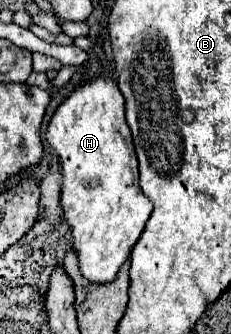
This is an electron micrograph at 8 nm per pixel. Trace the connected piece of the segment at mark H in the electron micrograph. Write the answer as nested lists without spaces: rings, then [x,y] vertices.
[[[102,75],[78,87],[56,109],[46,131],[46,141],[60,157],[62,165],[60,205],[64,209],[64,219],[72,231],[72,251],[78,259],[78,269],[90,283],[100,285],[112,283],[112,279],[116,279],[116,273],[120,271],[120,265],[124,265],[124,261],[130,257],[130,251],[136,245],[152,213],[152,203],[142,193],[138,183],[138,161],[128,123],[124,119],[124,97],[118,85],[110,77]]]

